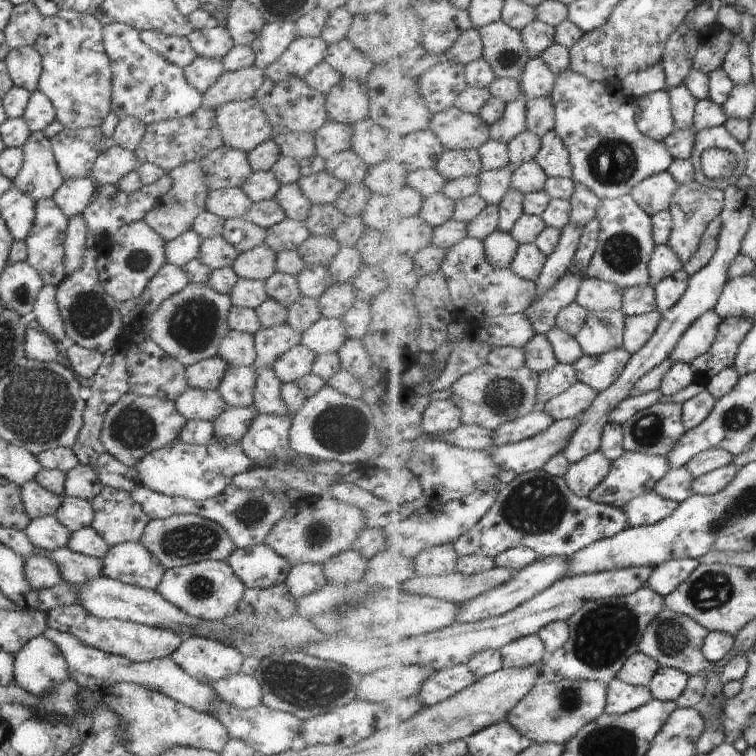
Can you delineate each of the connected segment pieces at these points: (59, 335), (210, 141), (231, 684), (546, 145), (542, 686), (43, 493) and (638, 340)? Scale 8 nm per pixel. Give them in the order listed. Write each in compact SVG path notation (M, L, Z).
M44 285L38 293L34 305L35 325L49 334L59 345L65 346L69 343L69 337L64 332L64 320L58 304L56 304L55 286Z
M197 108L182 118L168 119L146 125L140 144L133 150L139 163L152 163L167 172L182 166L184 162L198 162L210 152L224 146L220 128L216 126L214 110Z
M240 672L216 682L215 692L228 704L242 709L256 708L262 705L262 688L253 676Z
M556 129L543 138L543 149L536 159L550 177L574 178L571 152Z
M560 680L541 682L514 710L508 721L534 743L567 745L591 722L599 720L607 712L608 684L597 680Z
M35 480L28 481L20 486L21 499L31 519L55 515L62 504L63 496L48 492Z
M658 308L654 312L627 317L625 349L635 355L655 336L663 321L663 312Z

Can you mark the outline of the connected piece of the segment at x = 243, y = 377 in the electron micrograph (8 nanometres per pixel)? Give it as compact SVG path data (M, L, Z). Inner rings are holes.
M230 365L217 391L232 408L254 407L256 380L258 376L252 367Z

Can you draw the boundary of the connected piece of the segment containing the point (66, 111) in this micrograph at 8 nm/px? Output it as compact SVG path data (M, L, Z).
M66 8L54 16L43 17L40 34L33 44L41 54L43 66L37 90L52 103L56 121L64 129L100 126L110 114L112 68L106 56L102 28L94 14Z

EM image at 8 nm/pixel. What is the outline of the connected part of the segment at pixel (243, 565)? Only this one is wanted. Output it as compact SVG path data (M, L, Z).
M264 544L237 548L225 561L247 589L265 589L282 584L291 567L285 558Z

